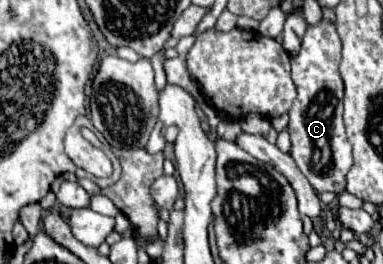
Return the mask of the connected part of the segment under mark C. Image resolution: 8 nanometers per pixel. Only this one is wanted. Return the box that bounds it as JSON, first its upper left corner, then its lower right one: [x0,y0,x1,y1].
[290,18,352,194]

